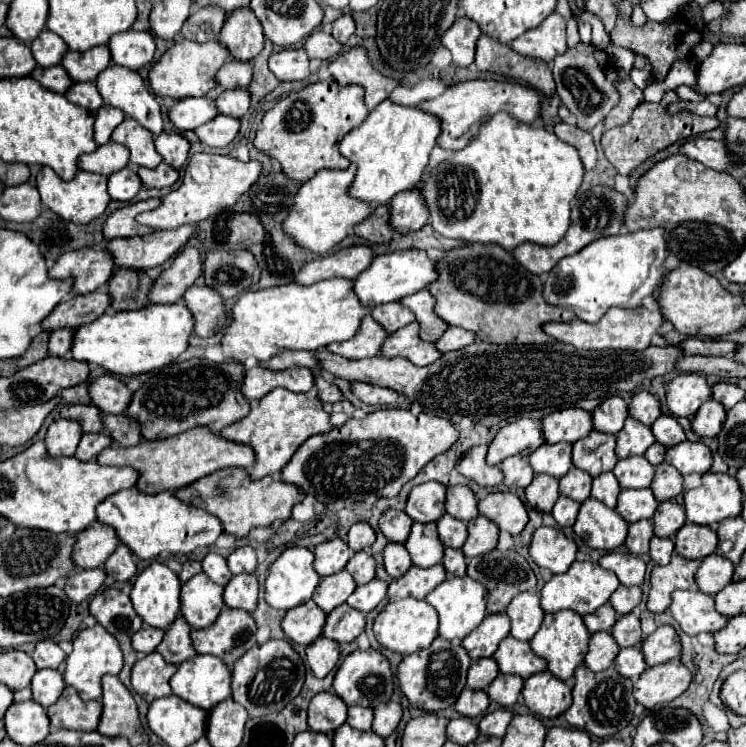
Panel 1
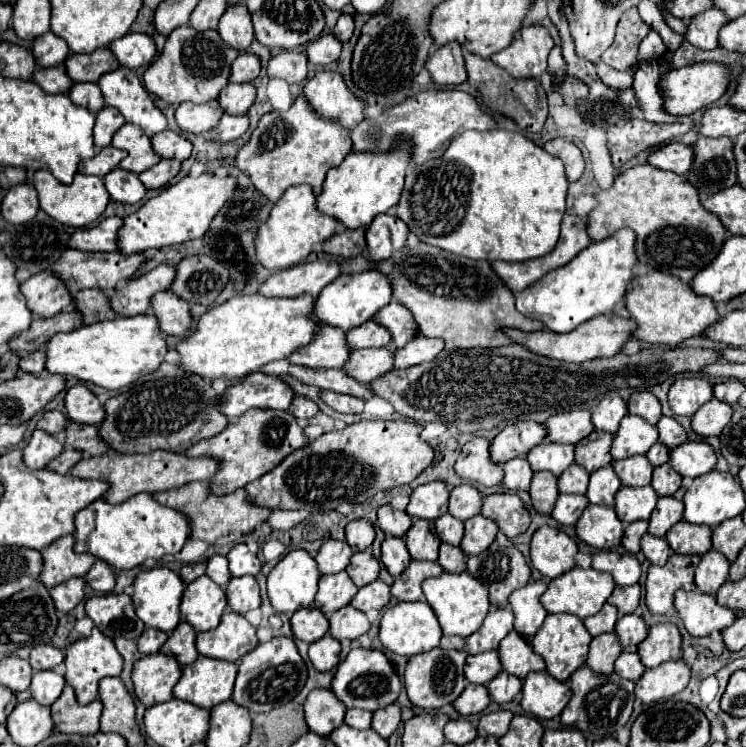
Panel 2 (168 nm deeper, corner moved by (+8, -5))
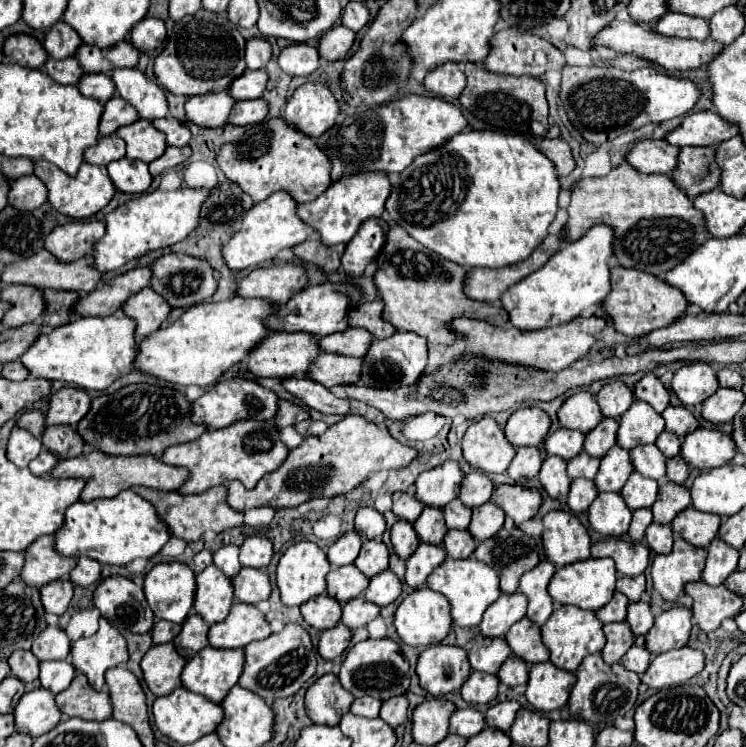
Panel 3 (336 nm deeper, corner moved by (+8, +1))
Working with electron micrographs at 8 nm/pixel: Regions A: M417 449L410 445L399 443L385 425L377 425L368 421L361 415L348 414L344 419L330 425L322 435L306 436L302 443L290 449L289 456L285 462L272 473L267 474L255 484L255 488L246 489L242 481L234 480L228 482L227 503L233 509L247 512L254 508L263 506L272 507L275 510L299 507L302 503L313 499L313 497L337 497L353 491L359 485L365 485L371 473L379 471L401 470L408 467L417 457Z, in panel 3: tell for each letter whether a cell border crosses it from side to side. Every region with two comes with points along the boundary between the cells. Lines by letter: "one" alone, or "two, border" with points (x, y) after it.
A: one

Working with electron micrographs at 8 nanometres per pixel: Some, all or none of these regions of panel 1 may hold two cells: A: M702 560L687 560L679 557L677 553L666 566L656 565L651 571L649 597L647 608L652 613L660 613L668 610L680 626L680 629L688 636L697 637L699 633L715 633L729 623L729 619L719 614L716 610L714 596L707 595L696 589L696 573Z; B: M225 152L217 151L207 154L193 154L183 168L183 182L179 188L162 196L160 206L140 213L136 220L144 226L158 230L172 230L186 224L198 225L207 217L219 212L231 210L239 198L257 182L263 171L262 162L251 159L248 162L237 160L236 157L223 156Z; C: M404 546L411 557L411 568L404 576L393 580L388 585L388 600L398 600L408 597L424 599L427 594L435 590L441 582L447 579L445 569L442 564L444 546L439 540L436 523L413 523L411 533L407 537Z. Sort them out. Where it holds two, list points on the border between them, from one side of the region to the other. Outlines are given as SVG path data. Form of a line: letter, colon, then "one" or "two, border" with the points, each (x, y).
A: two, border (695, 589), (676, 589), (670, 595), (671, 600), (667, 609)
B: one
C: two, border (441, 563), (435, 563), (429, 567), (412, 565)

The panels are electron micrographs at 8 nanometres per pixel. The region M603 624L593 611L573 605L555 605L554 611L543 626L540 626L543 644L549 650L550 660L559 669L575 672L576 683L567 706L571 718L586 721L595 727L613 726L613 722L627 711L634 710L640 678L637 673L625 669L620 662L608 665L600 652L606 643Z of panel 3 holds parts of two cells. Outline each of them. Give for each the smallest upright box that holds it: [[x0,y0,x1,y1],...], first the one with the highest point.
[[540,605,606,672],[566,653,640,729]]

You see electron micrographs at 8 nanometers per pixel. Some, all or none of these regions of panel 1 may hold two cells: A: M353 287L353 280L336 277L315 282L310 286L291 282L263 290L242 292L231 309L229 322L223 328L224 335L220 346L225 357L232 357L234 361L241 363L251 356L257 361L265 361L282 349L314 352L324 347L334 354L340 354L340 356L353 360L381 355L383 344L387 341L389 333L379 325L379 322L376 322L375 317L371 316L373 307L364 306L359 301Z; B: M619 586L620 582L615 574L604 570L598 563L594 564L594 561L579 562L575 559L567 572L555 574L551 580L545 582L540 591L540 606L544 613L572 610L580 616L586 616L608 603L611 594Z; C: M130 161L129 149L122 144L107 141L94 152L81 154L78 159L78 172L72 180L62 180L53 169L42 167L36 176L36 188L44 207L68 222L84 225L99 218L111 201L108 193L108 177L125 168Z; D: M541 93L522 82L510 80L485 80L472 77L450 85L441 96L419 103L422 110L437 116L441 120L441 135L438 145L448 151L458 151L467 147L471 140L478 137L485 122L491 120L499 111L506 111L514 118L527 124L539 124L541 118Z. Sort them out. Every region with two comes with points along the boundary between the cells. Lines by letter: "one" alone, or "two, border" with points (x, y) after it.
A: two, border (370, 315), (362, 320), (357, 332), (352, 337), (343, 341), (333, 341), (325, 346)
B: one
C: two, border (78, 169), (102, 173), (107, 177)
D: one

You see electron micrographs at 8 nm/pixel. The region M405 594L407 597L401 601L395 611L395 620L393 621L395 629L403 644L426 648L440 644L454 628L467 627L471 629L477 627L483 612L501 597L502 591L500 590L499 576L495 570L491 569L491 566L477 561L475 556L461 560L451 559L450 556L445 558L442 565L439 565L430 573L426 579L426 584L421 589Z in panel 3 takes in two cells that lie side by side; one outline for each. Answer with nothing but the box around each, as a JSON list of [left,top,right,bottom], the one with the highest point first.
[[425,556,502,629],[393,585,453,648]]

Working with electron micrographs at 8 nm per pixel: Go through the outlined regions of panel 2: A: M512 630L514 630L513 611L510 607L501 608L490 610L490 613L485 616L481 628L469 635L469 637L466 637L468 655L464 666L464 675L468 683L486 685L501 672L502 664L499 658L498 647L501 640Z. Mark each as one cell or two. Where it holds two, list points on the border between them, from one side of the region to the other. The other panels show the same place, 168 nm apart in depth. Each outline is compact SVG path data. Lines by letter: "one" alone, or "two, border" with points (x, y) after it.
A: two, border (497, 650), (485, 650), (468, 654)

